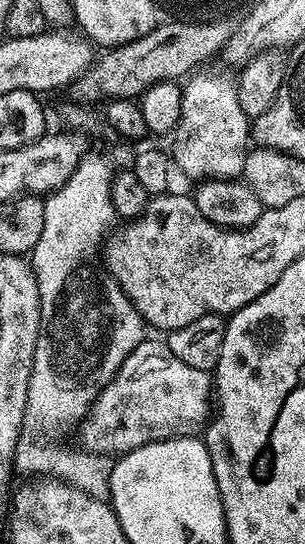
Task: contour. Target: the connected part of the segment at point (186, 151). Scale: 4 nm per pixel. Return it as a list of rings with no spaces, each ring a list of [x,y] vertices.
[[[211,67],[196,70],[186,77],[182,85],[181,118],[173,133],[175,141],[169,147],[174,167],[179,167],[194,182],[242,177],[252,139],[252,121],[241,110],[236,77]]]

